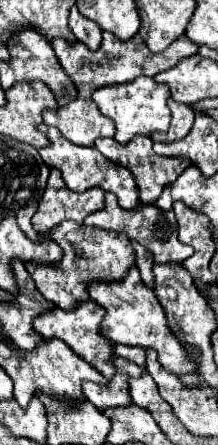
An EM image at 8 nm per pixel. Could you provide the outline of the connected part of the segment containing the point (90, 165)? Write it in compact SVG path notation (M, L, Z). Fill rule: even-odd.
M39 126L39 130L43 130L51 142L51 146L47 148L41 148L39 154L41 158L45 160L45 164L49 168L57 168L67 184L69 190L73 192L85 192L87 188L93 188L93 186L99 186L103 188L105 192L113 192L119 200L119 206L123 206L125 210L133 210L139 206L139 190L133 182L133 174L117 164L117 162L111 162L109 158L105 158L99 150L95 150L93 146L91 148L81 148L77 144L71 144L67 138L63 138L63 134L57 130L57 128L51 128L51 126Z

